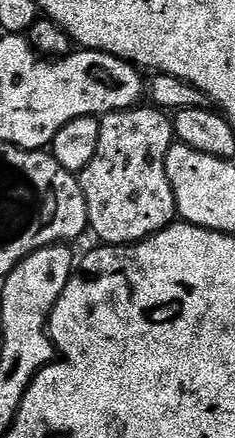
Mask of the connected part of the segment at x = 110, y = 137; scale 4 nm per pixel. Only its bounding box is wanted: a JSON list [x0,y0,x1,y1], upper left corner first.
[78,105,178,247]

